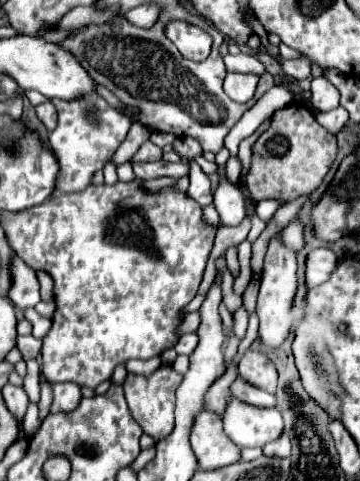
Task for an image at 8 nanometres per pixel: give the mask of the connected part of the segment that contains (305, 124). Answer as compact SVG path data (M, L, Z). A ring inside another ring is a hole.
M291 103L273 115L271 127L255 141L251 167L239 179L251 197L255 199L281 199L283 203L293 201L301 193L315 191L331 163L337 155L337 141L335 135L327 133L313 117L313 113L303 107L301 103Z

